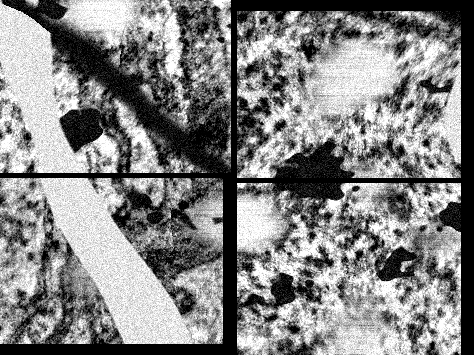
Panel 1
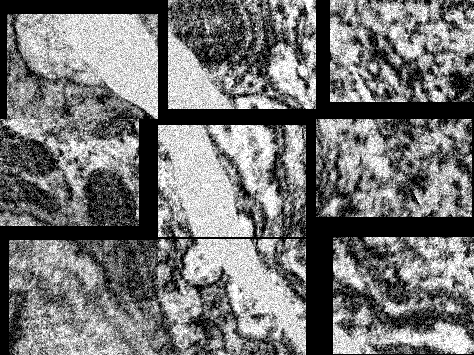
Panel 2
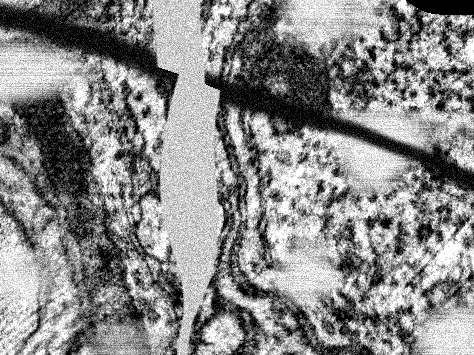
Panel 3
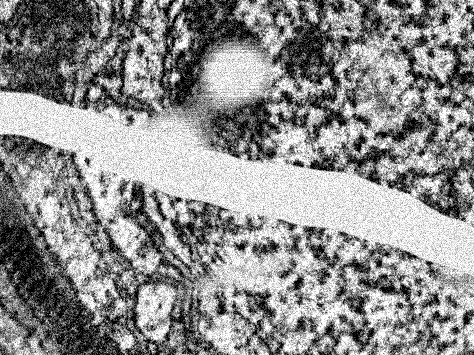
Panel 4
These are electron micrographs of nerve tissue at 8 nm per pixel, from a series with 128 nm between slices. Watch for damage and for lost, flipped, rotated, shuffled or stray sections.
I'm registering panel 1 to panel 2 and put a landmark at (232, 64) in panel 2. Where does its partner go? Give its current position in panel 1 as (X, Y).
(164, 244)

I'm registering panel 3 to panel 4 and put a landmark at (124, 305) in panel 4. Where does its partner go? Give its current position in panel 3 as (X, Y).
(130, 215)

